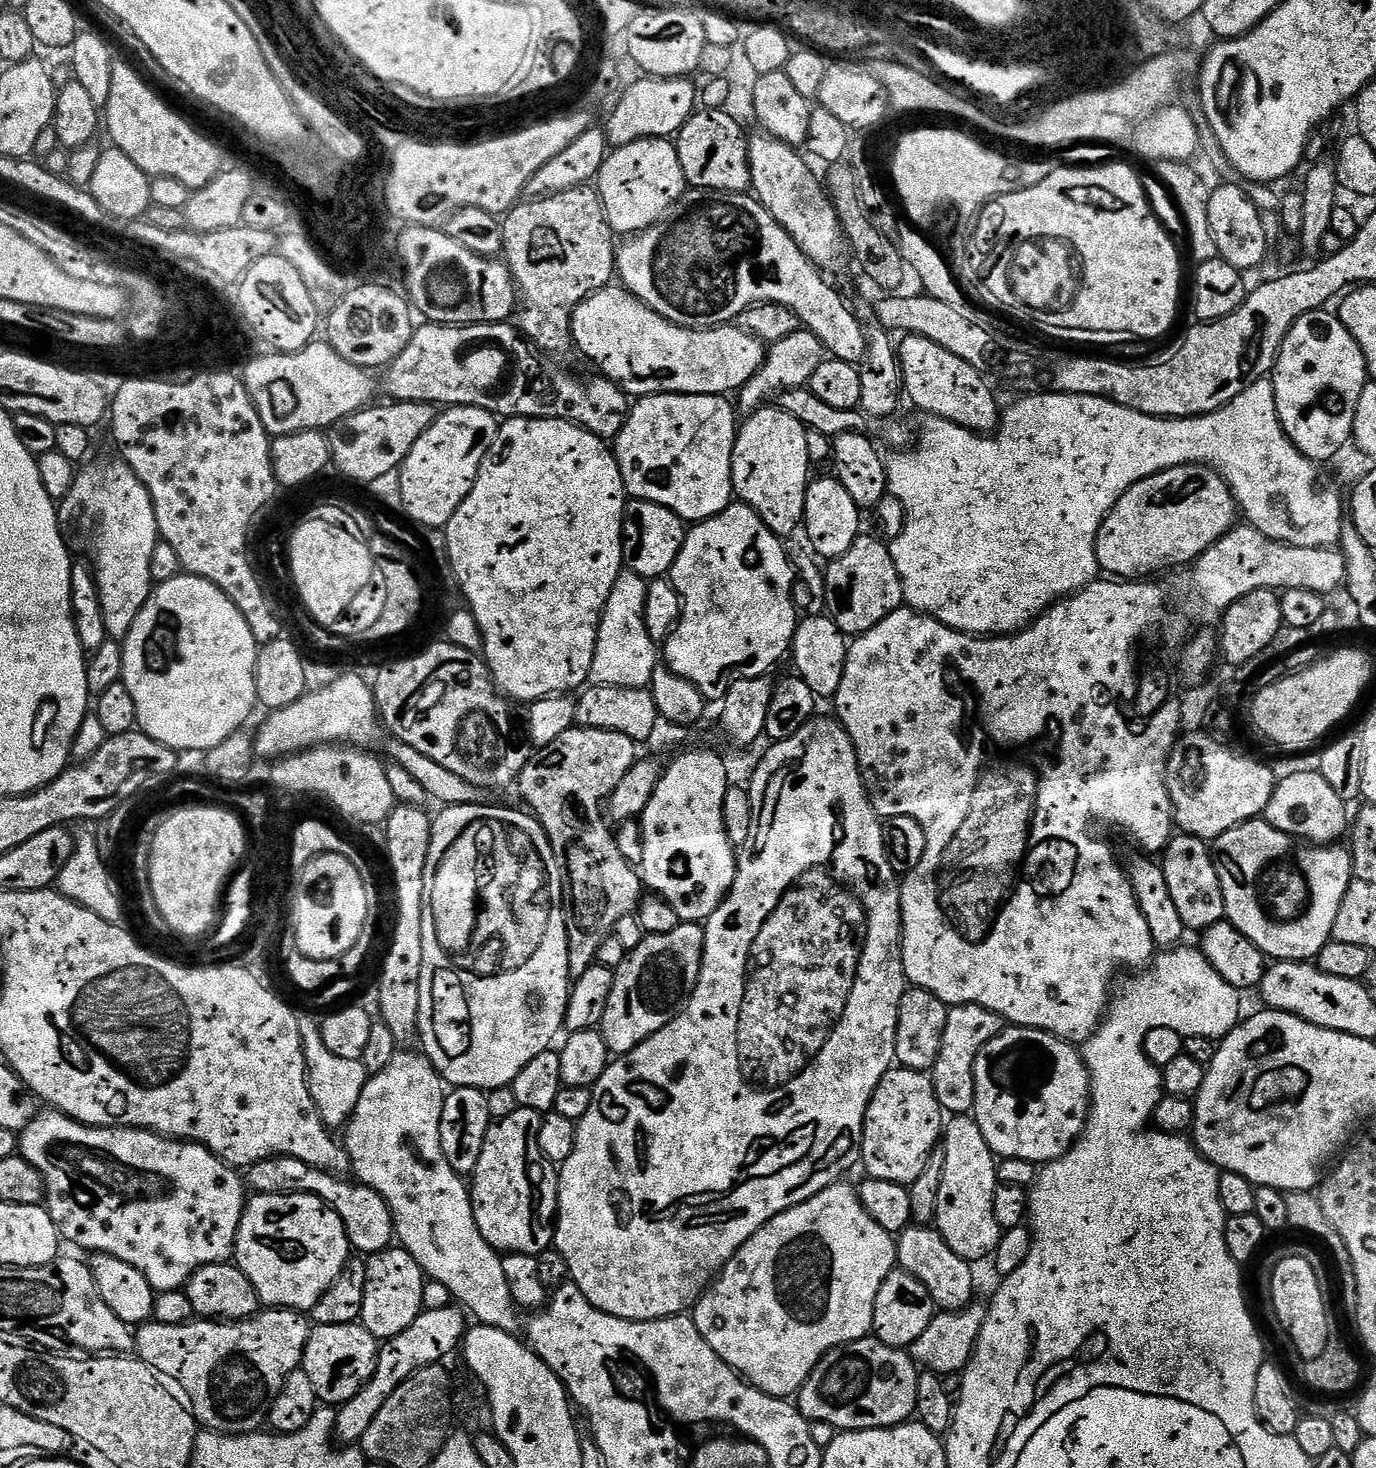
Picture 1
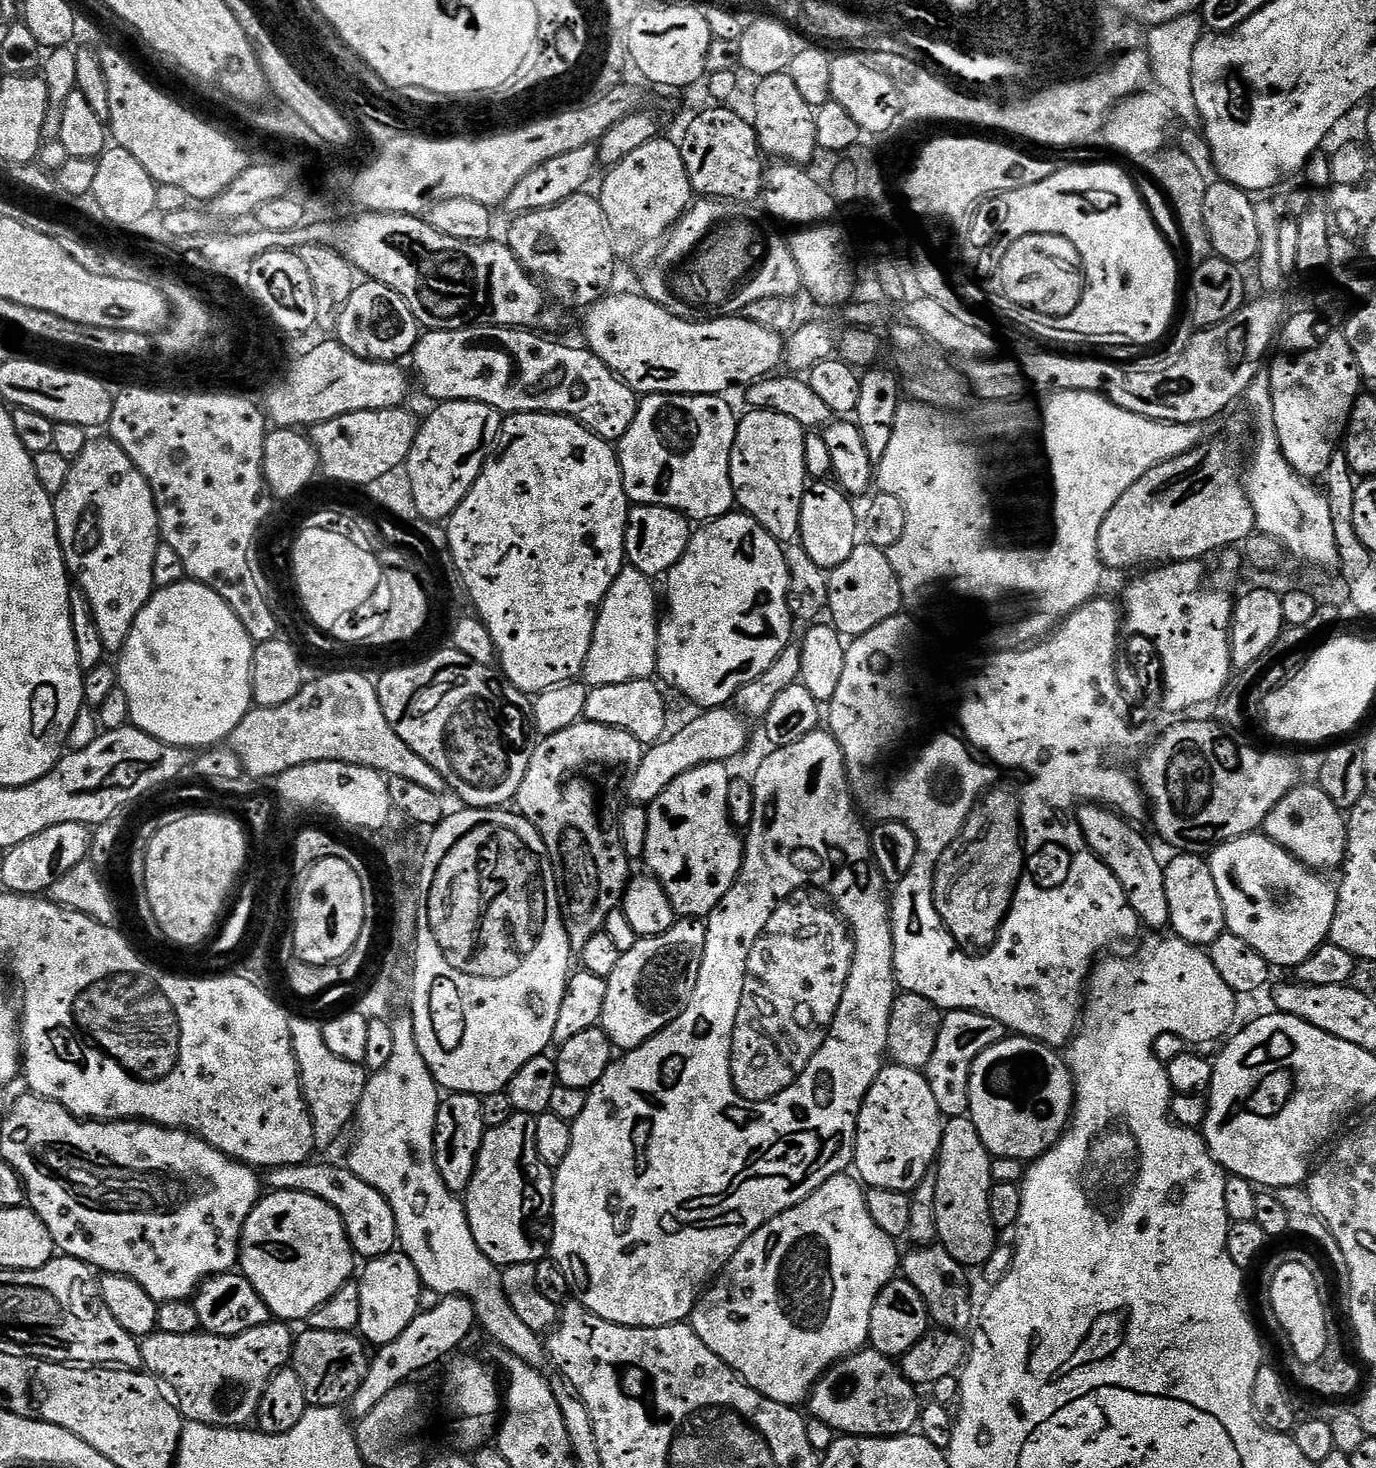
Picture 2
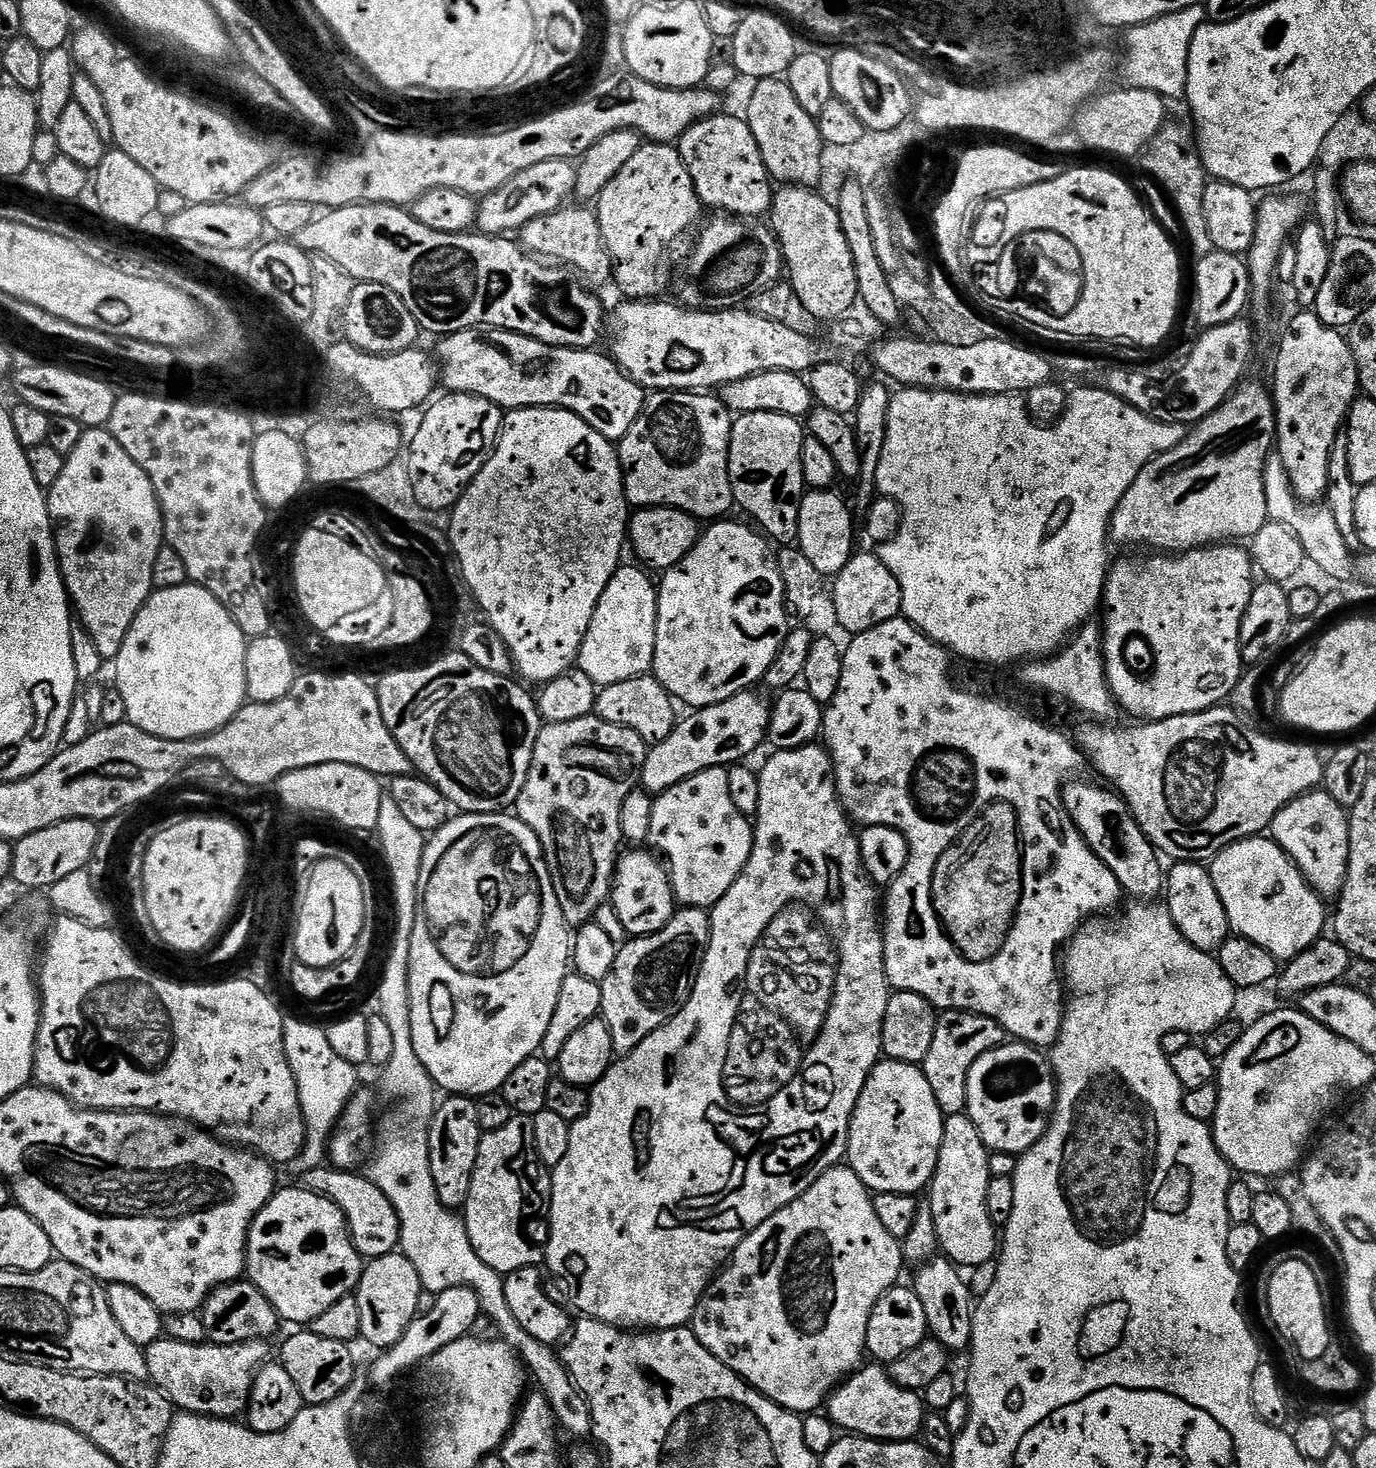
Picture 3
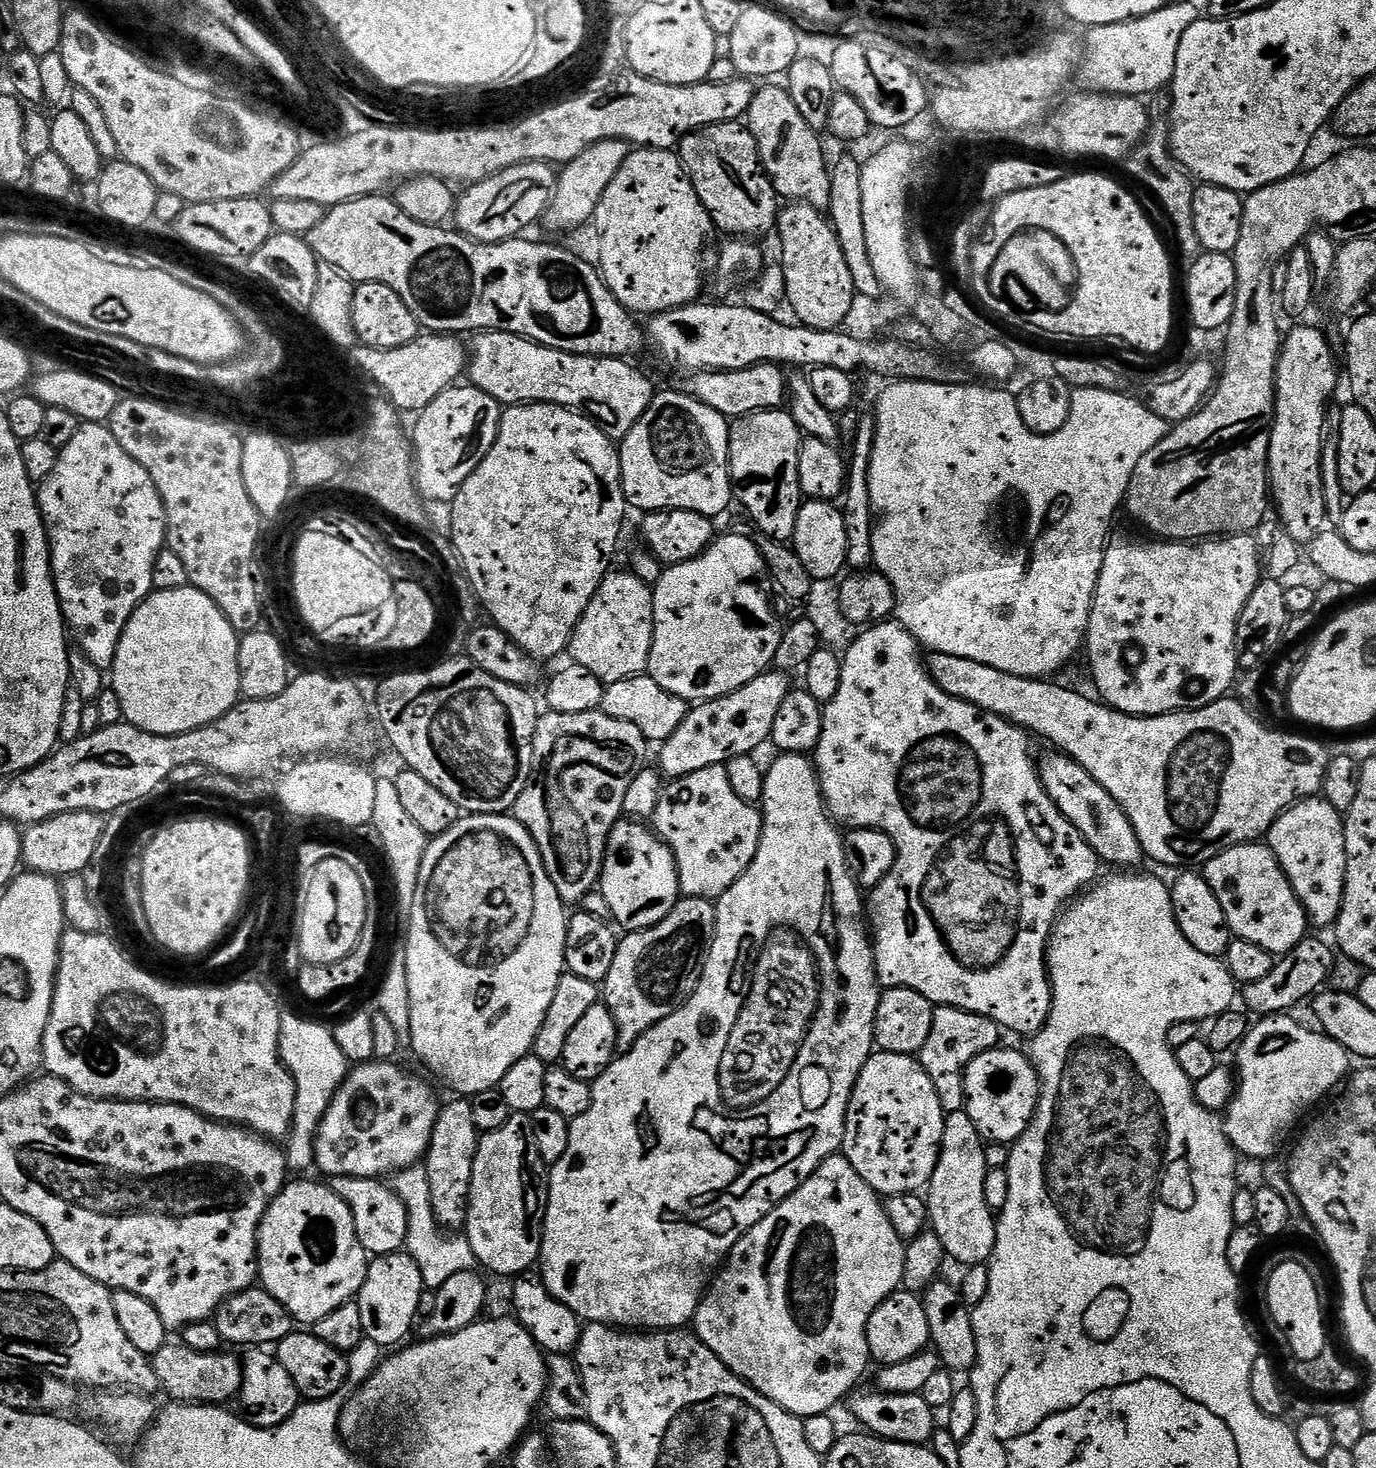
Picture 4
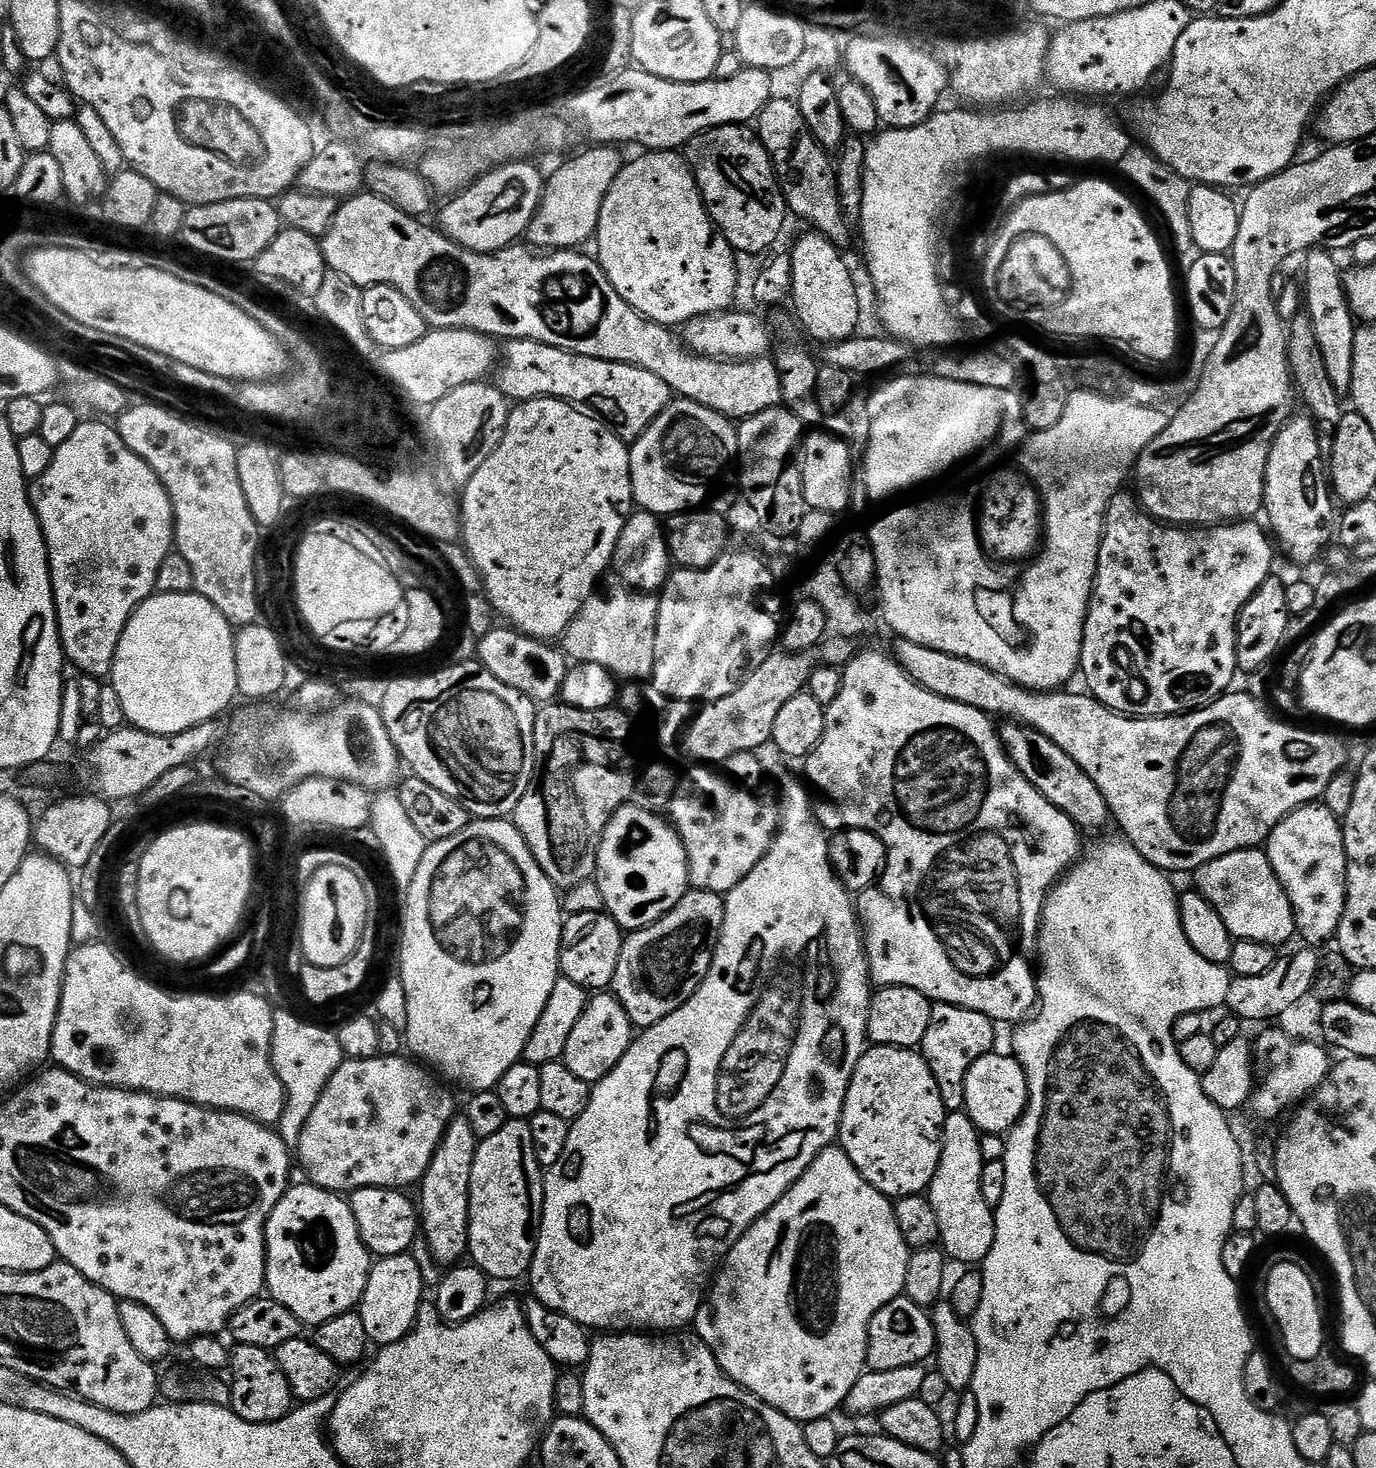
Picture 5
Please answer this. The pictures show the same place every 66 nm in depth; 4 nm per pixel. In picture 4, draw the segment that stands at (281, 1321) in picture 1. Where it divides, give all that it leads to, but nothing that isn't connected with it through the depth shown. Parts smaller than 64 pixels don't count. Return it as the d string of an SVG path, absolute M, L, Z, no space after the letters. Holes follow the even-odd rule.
M169 1342L151 1357L151 1362L160 1388L168 1391L173 1401L224 1406L229 1403L227 1400L235 1401L240 1395L242 1364L239 1359L235 1360L232 1356L222 1355L219 1351L198 1353L179 1343Z

